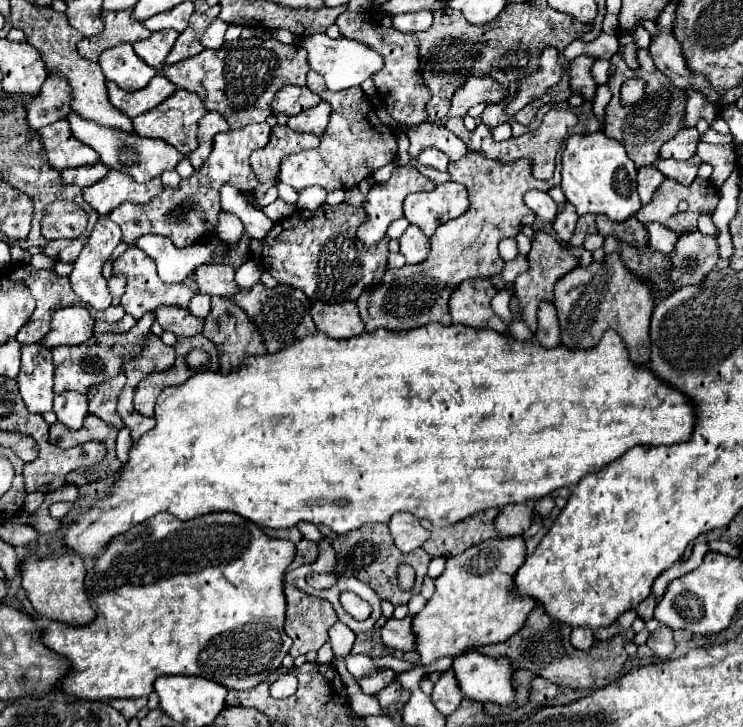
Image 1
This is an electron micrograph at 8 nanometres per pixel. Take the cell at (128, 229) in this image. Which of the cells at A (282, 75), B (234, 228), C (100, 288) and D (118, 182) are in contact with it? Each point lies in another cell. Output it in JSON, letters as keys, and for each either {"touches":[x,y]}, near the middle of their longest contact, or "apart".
{"A":{"touches":[247,125]},"B":{"touches":[217,221]},"C":{"touches":[117,225]},"D":{"touches":[135,202]}}

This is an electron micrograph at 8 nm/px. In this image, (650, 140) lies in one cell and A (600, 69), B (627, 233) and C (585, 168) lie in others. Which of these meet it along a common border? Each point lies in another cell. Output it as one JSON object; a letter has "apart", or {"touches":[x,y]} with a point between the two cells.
{"A":{"touches":[609,70]},"B":"apart","C":{"touches":[620,144]}}

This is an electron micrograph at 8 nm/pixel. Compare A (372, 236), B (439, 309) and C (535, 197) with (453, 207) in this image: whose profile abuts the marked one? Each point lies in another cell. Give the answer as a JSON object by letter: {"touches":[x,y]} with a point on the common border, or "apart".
{"A":{"touches":[413,192]},"B":{"touches":[463,212]},"C":"apart"}

